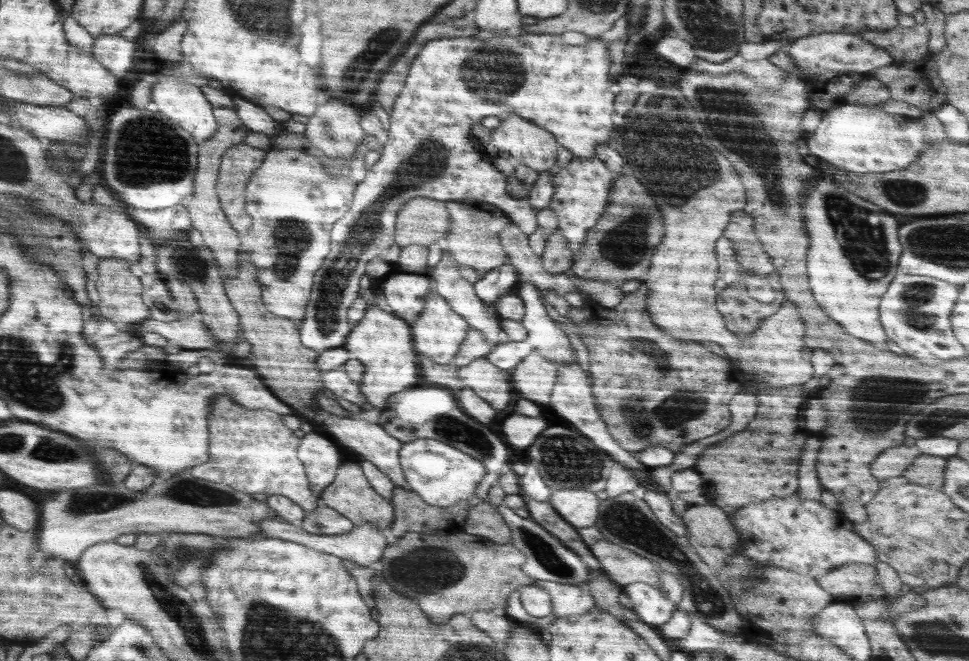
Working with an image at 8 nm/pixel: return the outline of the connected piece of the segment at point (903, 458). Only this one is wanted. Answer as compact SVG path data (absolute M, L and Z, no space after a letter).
M898 445L894 448L882 451L878 458L869 464L870 473L885 484L885 480L892 477L902 477L907 466L921 454L921 450L916 446Z

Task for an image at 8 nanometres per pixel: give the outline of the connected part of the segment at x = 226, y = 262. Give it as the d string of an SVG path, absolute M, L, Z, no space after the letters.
M213 107L213 115L218 123L216 134L208 140L202 141L199 145L199 157L197 160L196 174L194 175L192 200L186 206L194 228L202 232L202 238L208 248L214 250L218 266L222 266L224 276L234 276L238 270L239 262L236 260L241 248L241 238L238 238L236 230L228 224L226 215L222 210L219 196L216 194L216 180L218 180L219 166L222 162L222 155L230 148L242 144L250 130L238 118L236 110L230 107Z

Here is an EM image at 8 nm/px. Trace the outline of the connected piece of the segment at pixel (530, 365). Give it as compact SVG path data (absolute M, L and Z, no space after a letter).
M538 352L528 354L526 360L514 368L514 382L520 394L540 404L550 402L557 375L556 364L542 358Z

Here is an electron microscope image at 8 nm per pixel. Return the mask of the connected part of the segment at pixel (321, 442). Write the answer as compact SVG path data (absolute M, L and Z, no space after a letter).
M316 430L300 439L297 457L302 461L311 491L321 496L321 492L334 481L342 463L338 445L325 433Z

